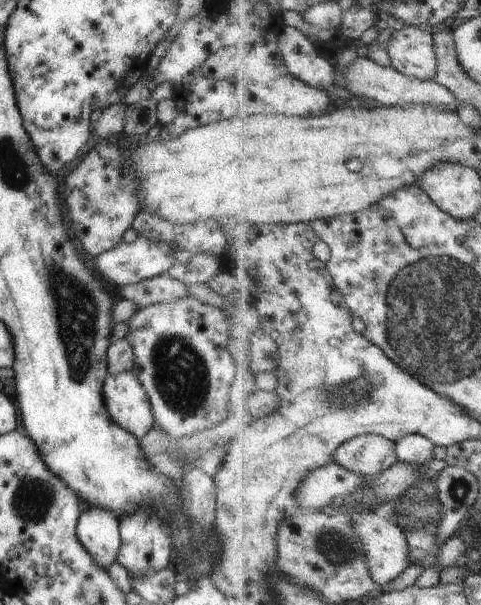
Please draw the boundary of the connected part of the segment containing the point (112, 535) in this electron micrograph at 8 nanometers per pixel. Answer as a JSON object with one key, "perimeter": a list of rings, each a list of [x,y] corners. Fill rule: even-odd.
{"perimeter":[[[90,507],[77,517],[76,539],[93,562],[105,570],[115,561],[120,545],[118,526],[117,515],[104,508]]]}

